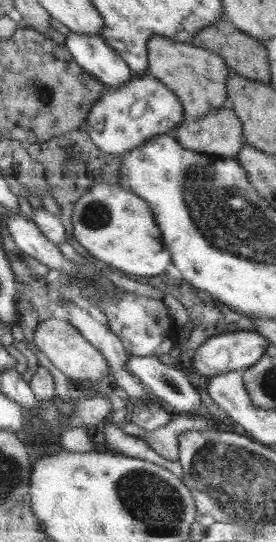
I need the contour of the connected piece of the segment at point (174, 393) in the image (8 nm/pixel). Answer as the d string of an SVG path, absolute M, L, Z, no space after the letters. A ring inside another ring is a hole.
M153 354L140 358L130 355L126 369L173 413L194 415L205 410L200 394L183 371L162 364Z

